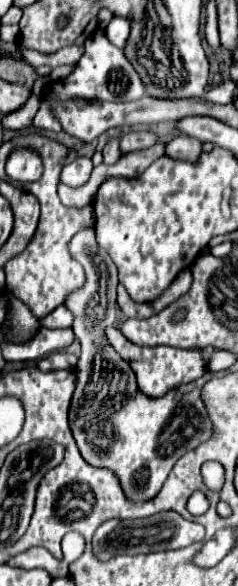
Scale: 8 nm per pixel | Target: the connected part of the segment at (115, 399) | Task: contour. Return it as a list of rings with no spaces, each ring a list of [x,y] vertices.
[[[82,342],[82,354],[76,366],[76,390],[70,406],[70,426],[80,454],[90,466],[112,470],[130,502],[144,502],[154,498],[160,492],[174,464],[186,452],[198,448],[212,436],[212,422],[200,398],[204,382],[206,378],[200,378],[192,382],[192,386],[180,386],[180,390],[168,392],[164,398],[146,398],[144,394],[138,394],[136,376],[132,374],[128,362],[122,362],[114,350],[98,350],[90,368],[90,346],[84,346]]]

